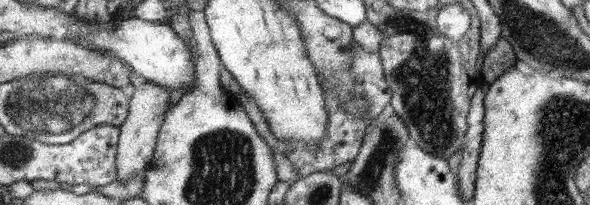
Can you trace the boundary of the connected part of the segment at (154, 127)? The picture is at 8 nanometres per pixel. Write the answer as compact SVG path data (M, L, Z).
M141 83L132 87L132 98L130 101L130 117L123 122L121 133L118 137L117 170L118 180L127 181L142 173L153 159L157 143L157 136L161 129L165 113L171 105L169 97L171 90L153 83Z

